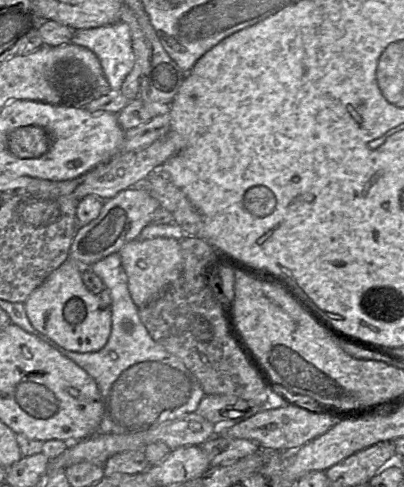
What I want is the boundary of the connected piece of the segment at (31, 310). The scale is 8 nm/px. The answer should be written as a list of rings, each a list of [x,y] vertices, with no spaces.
[[[70,257],[36,288],[24,302],[27,317],[33,328],[61,348],[75,353],[99,352],[107,343],[111,333],[111,307],[106,307],[98,295],[85,287],[80,266]]]

